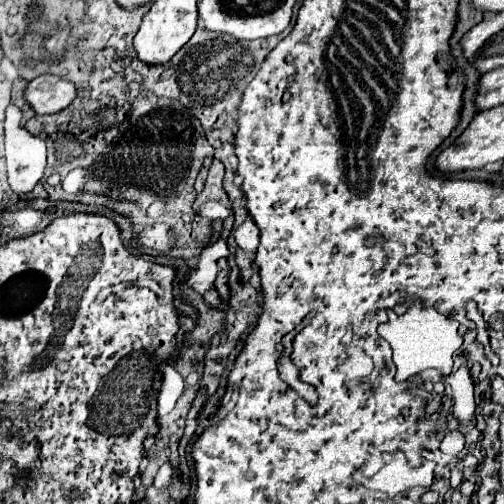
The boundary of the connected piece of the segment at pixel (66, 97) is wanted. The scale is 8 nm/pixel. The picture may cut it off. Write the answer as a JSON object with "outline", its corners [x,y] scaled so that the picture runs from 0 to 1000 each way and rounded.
{"outline":[[[85,147],[62,159],[50,175],[50,198],[65,210],[73,226],[109,226],[133,214],[153,190],[153,175],[145,163]]]}

